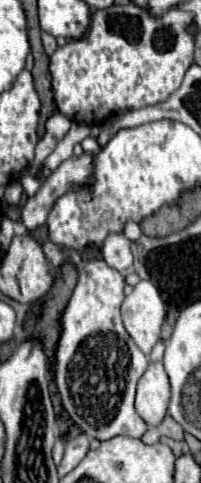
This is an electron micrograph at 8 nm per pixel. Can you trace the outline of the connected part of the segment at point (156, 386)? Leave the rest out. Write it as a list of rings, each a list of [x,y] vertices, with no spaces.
[[[150,363],[138,381],[136,411],[148,427],[156,427],[168,413],[170,383],[162,363]]]

